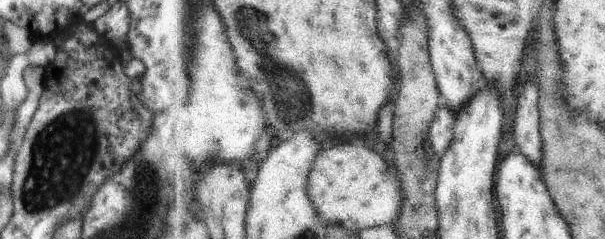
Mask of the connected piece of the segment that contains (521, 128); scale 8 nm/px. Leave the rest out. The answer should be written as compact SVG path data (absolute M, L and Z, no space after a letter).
M528 80L516 120L516 142L522 146L524 154L536 162L536 166L542 166L544 160L540 116L540 88L534 80Z

